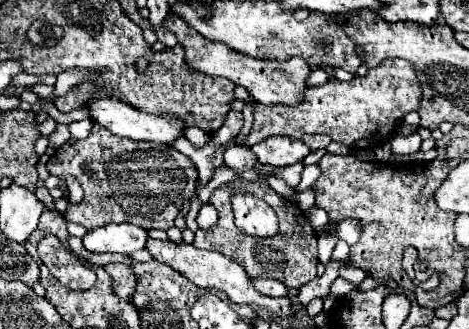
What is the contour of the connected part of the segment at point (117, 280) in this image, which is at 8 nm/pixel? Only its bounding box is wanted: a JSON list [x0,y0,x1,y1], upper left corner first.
[104,263,134,299]

